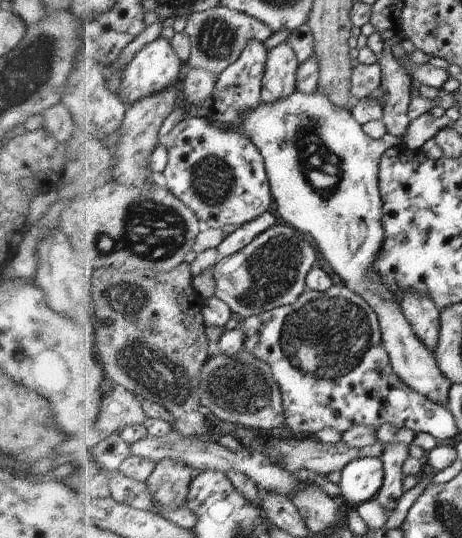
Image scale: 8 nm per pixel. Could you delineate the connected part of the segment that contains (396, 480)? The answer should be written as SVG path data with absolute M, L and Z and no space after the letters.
M387 443L380 460L384 466L384 485L376 495L377 504L383 510L394 512L399 499L404 494L403 467L409 459L409 445L404 443Z

